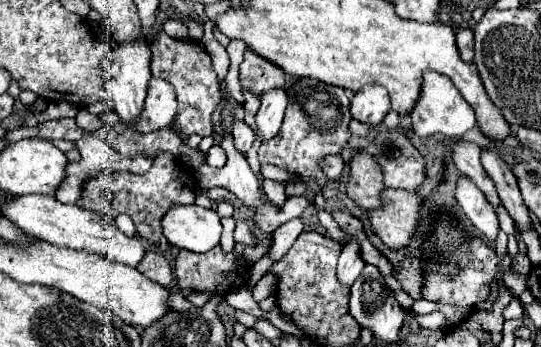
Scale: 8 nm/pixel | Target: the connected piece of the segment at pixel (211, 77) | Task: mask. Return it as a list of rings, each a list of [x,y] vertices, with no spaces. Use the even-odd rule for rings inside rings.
[[[159,31],[151,39],[151,73],[153,73],[153,77],[159,77],[159,79],[165,79],[167,83],[171,83],[177,93],[179,107],[177,107],[175,121],[169,129],[175,131],[179,137],[189,137],[193,133],[197,133],[201,137],[213,135],[211,115],[221,101],[221,93],[219,93],[217,73],[211,65],[211,57],[205,51],[205,47],[199,41],[173,39],[165,31]]]

